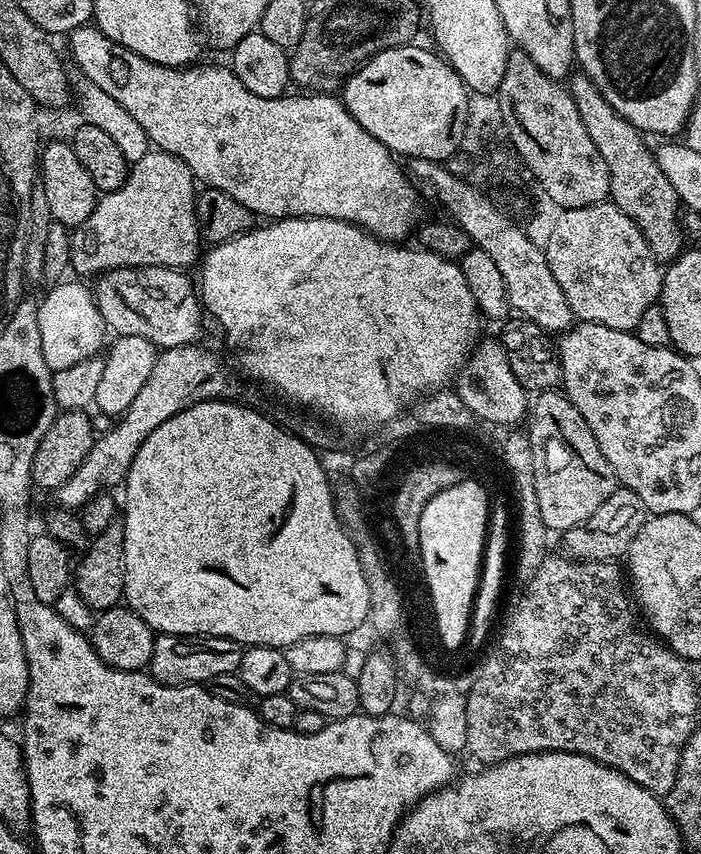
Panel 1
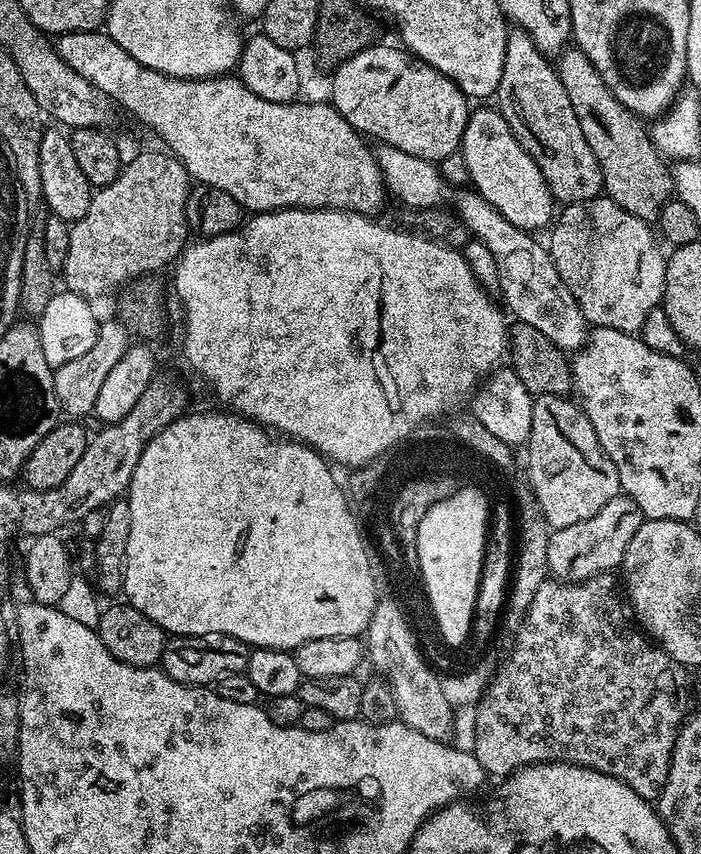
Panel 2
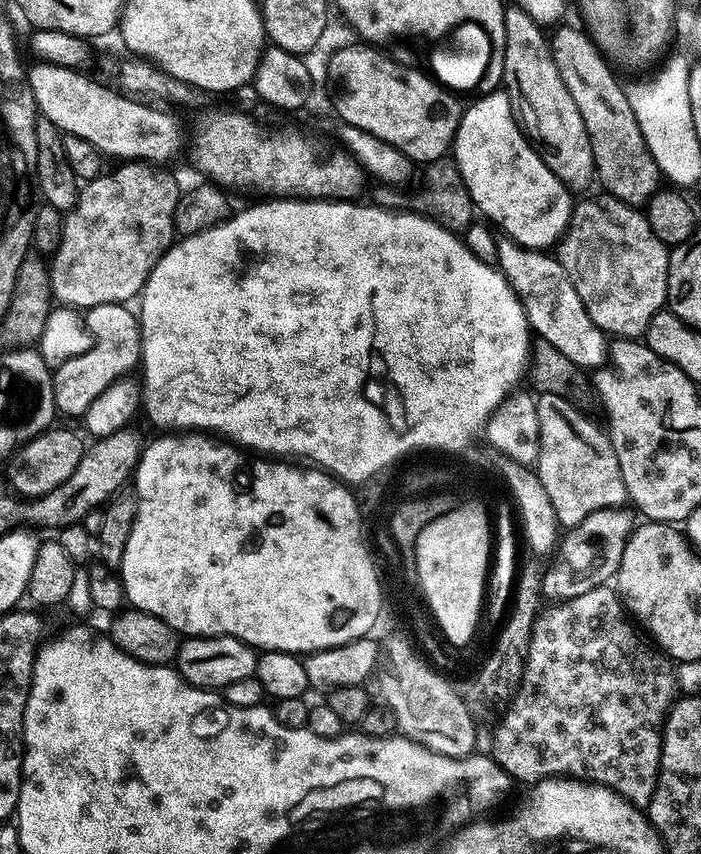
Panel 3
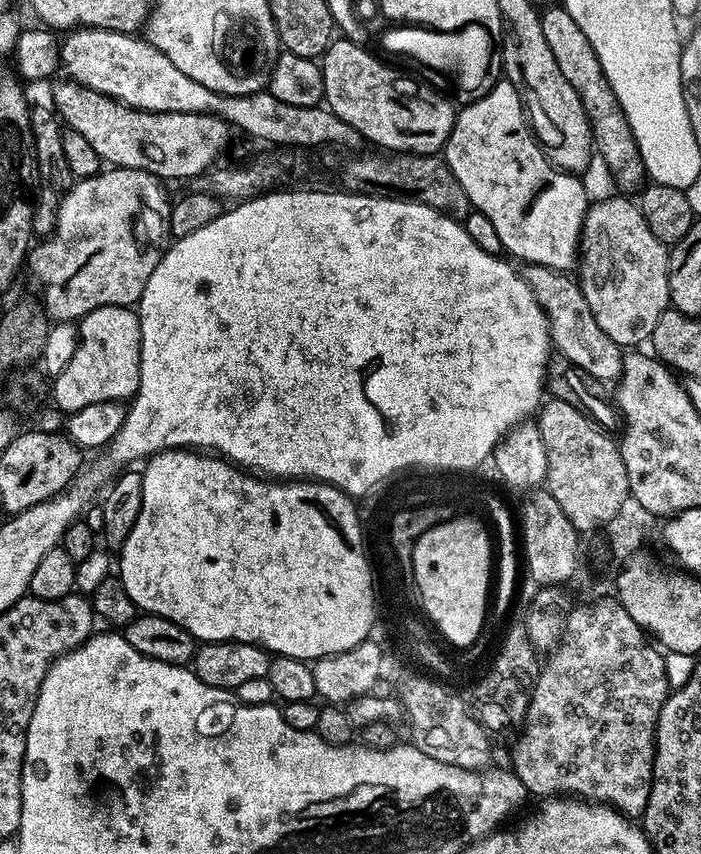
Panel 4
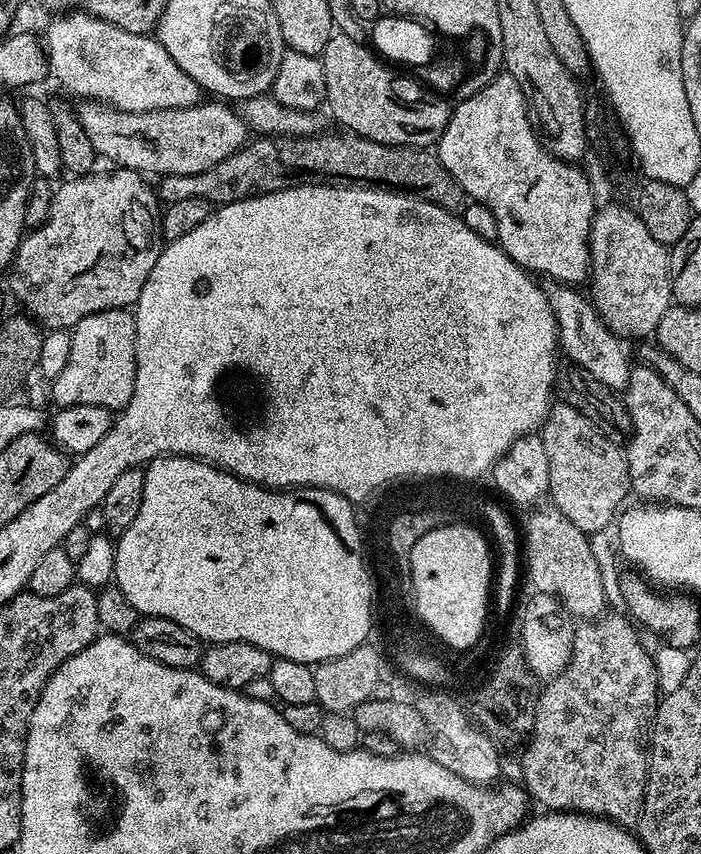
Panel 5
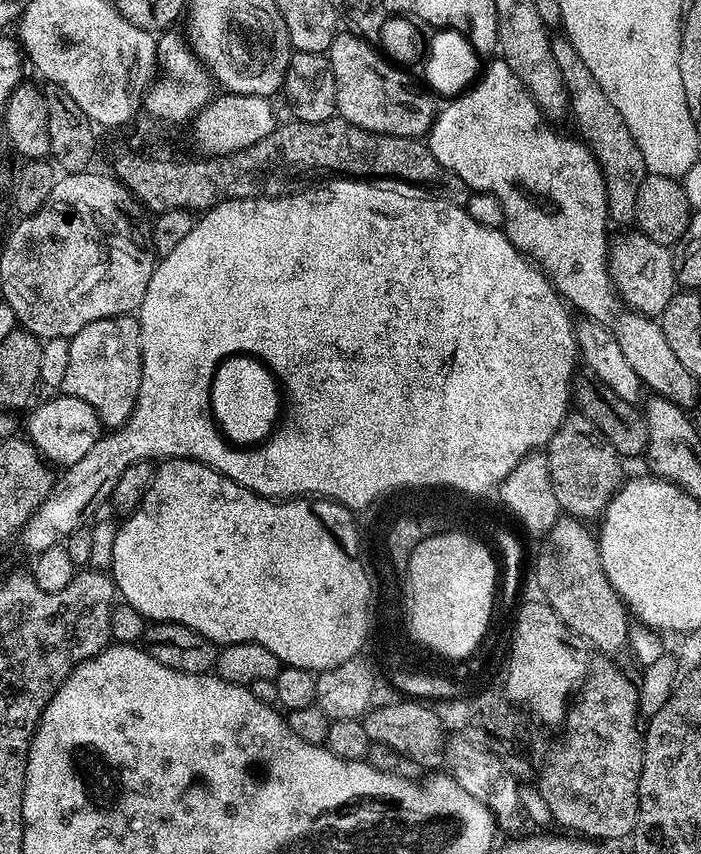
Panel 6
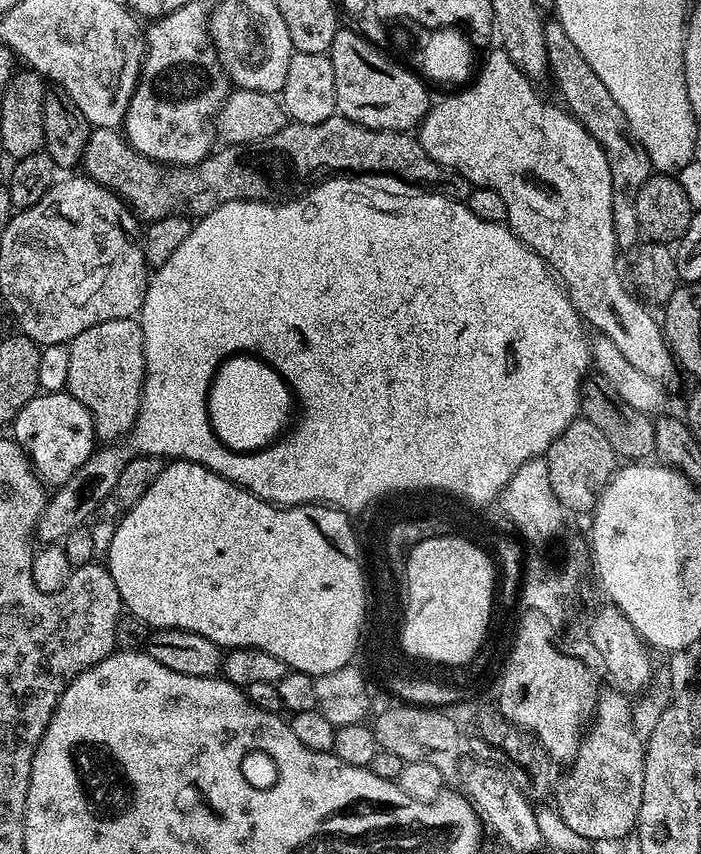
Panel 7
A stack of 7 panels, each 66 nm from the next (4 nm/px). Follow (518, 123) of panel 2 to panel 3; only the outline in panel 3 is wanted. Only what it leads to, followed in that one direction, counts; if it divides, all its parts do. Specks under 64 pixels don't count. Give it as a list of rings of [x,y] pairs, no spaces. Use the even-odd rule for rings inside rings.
[[[515,6],[505,7],[504,25],[506,46],[502,88],[508,93],[516,121],[542,162],[550,166],[553,174],[569,190],[579,194],[594,180],[596,163],[590,150],[586,126],[582,126],[582,114],[578,114],[578,106],[574,106],[574,98],[570,98],[570,90],[566,90],[558,74],[558,66],[554,66],[549,37],[545,29],[530,18],[530,14]]]

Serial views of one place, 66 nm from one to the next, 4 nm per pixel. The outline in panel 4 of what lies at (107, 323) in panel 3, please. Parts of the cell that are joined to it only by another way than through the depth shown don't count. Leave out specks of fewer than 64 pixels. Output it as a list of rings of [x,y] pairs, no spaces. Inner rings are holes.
[[[115,304],[114,306],[102,306],[101,308],[95,308],[94,311],[88,312],[79,321],[78,324],[78,343],[74,350],[74,358],[70,358],[70,362],[66,362],[64,369],[56,375],[51,381],[52,383],[52,400],[57,404],[58,407],[64,411],[64,414],[71,414],[82,410],[86,406],[91,404],[97,404],[99,400],[105,399],[119,399],[124,400],[135,396],[138,386],[140,385],[140,318],[139,315],[131,307],[123,304]]]

